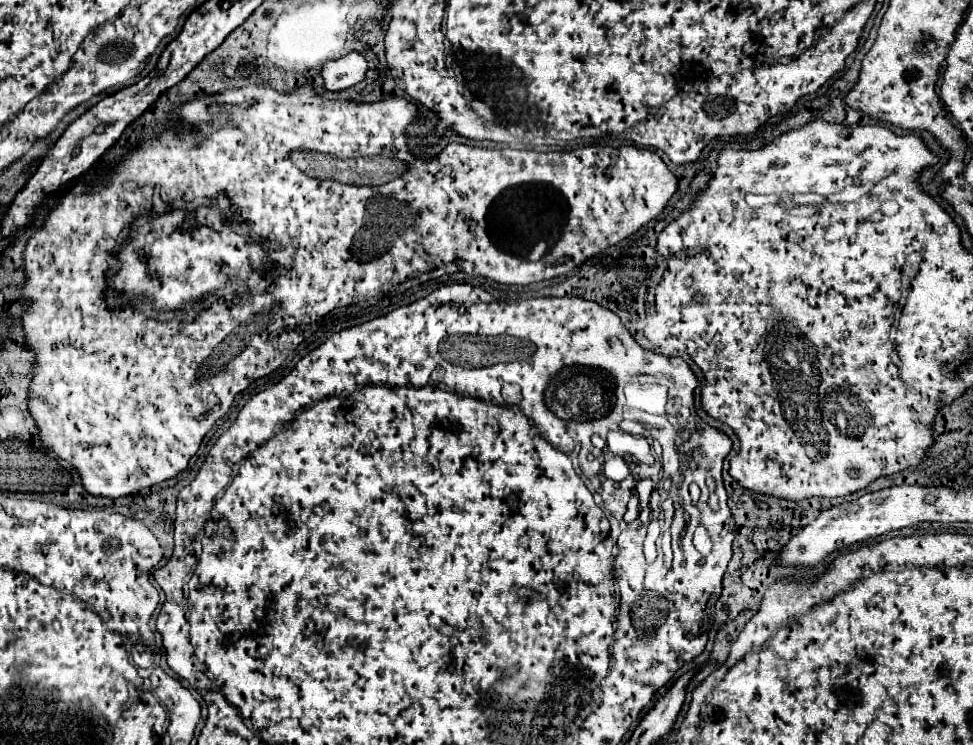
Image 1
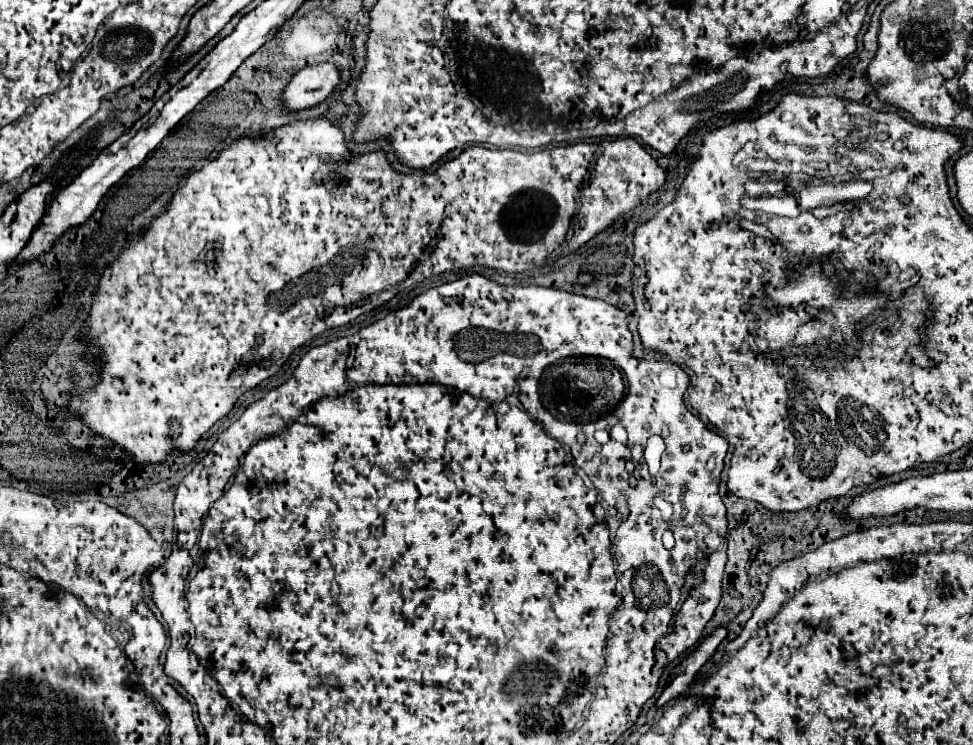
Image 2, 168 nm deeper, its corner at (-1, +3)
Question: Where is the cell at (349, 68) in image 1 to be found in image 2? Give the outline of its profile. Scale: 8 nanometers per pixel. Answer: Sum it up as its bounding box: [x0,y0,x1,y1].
[281,63,341,109]

